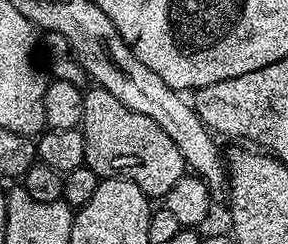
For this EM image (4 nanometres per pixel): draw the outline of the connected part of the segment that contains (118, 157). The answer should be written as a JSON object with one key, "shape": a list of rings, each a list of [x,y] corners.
{"shape":[[[97,87],[85,90],[82,99],[81,131],[86,152],[85,168],[97,173],[99,178],[123,177],[136,183],[151,199],[162,199],[179,179],[187,176],[188,166],[180,147],[168,139],[160,123],[152,123],[148,115],[133,113],[116,95]]]}

